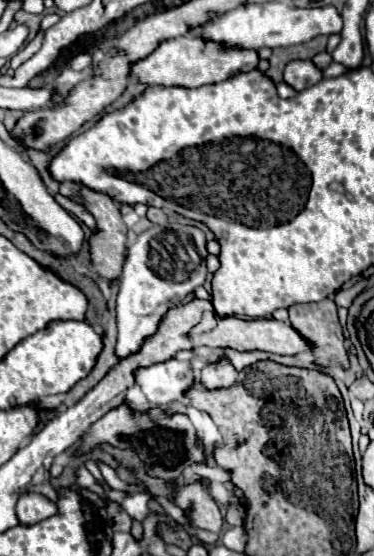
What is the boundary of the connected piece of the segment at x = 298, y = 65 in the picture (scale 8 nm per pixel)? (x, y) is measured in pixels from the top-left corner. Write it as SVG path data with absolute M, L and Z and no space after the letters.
M291 61L285 67L283 81L291 85L295 91L303 91L323 79L321 69L317 69L311 61Z

